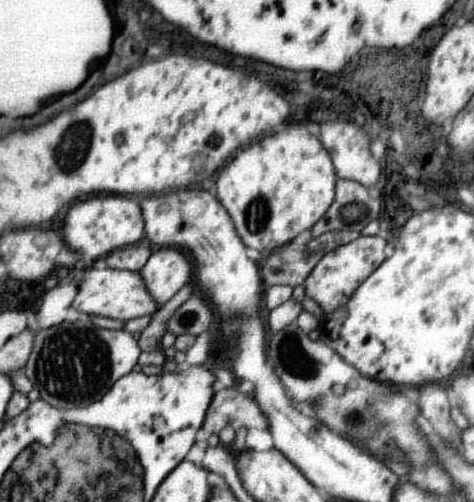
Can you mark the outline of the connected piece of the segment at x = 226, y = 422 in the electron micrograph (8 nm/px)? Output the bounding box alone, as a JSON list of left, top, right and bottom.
[203,387,267,434]

